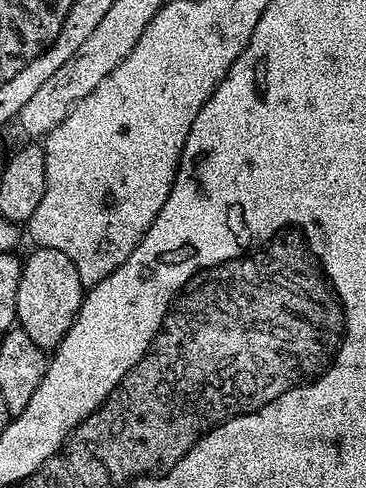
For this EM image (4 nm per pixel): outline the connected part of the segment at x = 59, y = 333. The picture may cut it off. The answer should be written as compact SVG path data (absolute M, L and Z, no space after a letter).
M34 247L31 250L22 261L20 287L16 291L16 321L36 347L53 351L78 318L84 286L76 272L76 263L72 263L64 251L56 251L52 247Z

